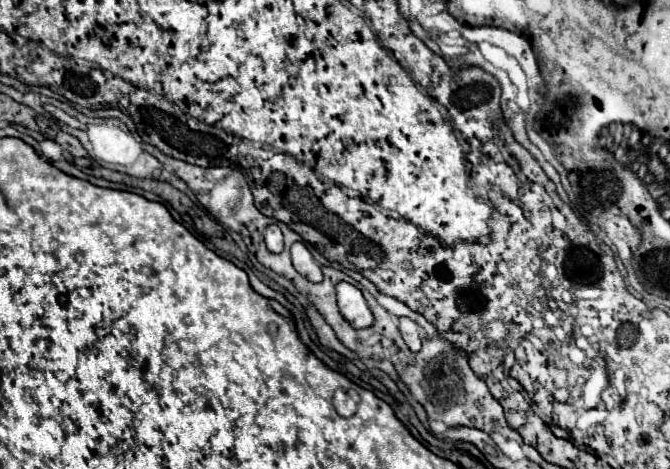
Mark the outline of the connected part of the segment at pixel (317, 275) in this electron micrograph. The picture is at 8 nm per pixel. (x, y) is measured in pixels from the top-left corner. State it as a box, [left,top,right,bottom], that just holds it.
[291,242,323,282]

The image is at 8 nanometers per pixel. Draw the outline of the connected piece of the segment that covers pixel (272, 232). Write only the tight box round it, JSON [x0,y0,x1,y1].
[265,224,283,252]

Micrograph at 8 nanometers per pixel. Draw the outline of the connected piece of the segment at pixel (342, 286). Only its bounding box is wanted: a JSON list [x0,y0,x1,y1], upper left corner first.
[337,282,375,328]

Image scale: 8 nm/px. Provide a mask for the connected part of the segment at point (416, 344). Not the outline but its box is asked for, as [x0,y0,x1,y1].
[399,318,421,352]

